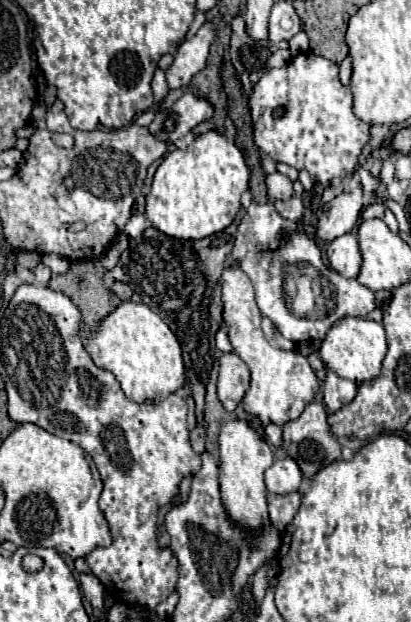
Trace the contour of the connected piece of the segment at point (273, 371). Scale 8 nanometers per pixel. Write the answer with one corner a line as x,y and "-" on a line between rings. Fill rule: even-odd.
225,266
220,282
222,286
223,318
225,318
225,324
227,324
227,330
229,330
229,340
233,344
235,354
239,354
241,360
251,370
251,388
243,398
243,406
245,406
247,414
251,418
257,418
263,426
267,426
269,422
285,424
289,420
295,420
297,416
301,416
305,406
315,398
315,394
319,390
319,382
317,382
315,372
309,368
307,358
301,356
299,352
285,352
285,350
275,348
275,346
271,346
267,342
267,338
263,336
263,330
261,330
261,312
259,312
259,308
255,304
253,286
251,286
251,280
245,276
245,272
239,270
239,268

